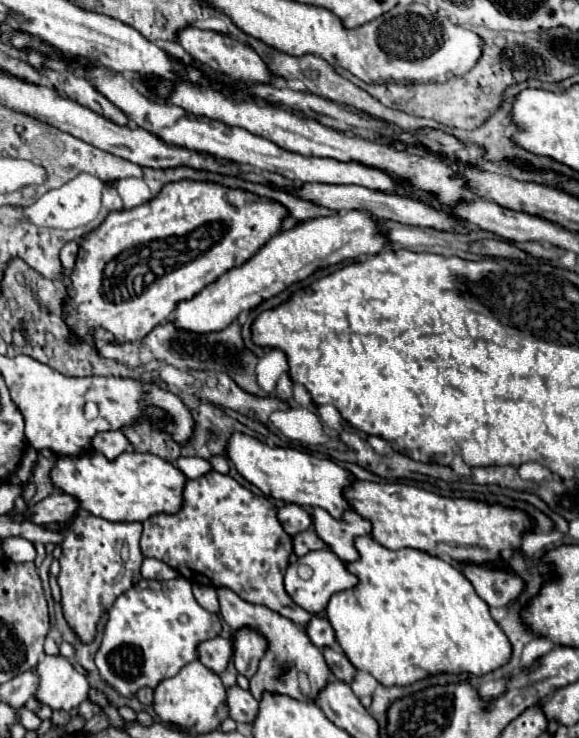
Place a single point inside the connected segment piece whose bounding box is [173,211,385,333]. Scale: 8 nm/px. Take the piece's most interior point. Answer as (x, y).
(291, 256)

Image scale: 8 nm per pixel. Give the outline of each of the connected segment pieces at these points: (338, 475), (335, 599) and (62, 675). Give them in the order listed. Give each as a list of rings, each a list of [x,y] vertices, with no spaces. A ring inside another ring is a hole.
[[[237,431],[229,435],[225,453],[243,479],[261,489],[261,493],[267,497],[275,497],[285,503],[297,503],[305,509],[321,507],[333,517],[341,517],[341,513],[349,509],[349,503],[345,497],[341,497],[341,489],[351,483],[351,475],[331,459],[321,459],[293,447],[269,447],[259,439]]]
[[[367,535],[355,539],[355,549],[359,551],[359,559],[347,563],[347,569],[359,583],[335,593],[327,605],[327,619],[335,631],[335,639],[355,669],[371,673],[381,685],[409,685],[435,673],[485,675],[509,661],[509,639],[489,615],[487,603],[449,561],[411,547],[391,551]]]
[[[45,655],[31,671],[39,677],[35,691],[39,703],[71,711],[87,701],[89,681],[63,655]]]

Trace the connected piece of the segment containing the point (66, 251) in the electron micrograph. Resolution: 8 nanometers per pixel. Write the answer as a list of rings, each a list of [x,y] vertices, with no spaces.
[[[71,241],[67,243],[63,249],[61,249],[61,263],[63,267],[69,271],[75,267],[75,261],[77,261],[77,251],[79,251],[79,243]]]

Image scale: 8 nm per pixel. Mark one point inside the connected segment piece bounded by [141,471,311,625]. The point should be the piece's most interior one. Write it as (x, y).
(223, 534)

